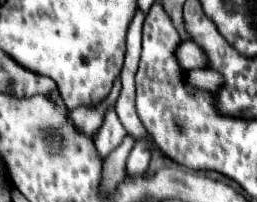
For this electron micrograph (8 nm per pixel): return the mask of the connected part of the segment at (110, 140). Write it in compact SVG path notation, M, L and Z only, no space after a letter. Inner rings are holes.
M112 108L110 112L106 112L104 124L98 130L98 136L94 138L94 146L98 150L98 156L104 160L112 150L116 150L120 146L124 136L126 136L126 130L122 128L122 124L120 124L114 108Z

